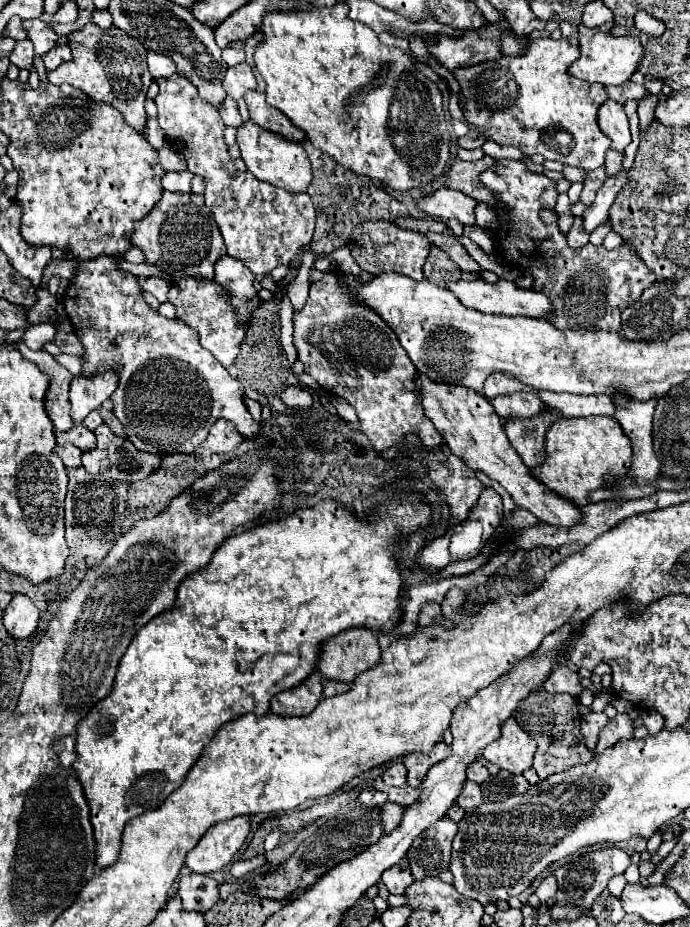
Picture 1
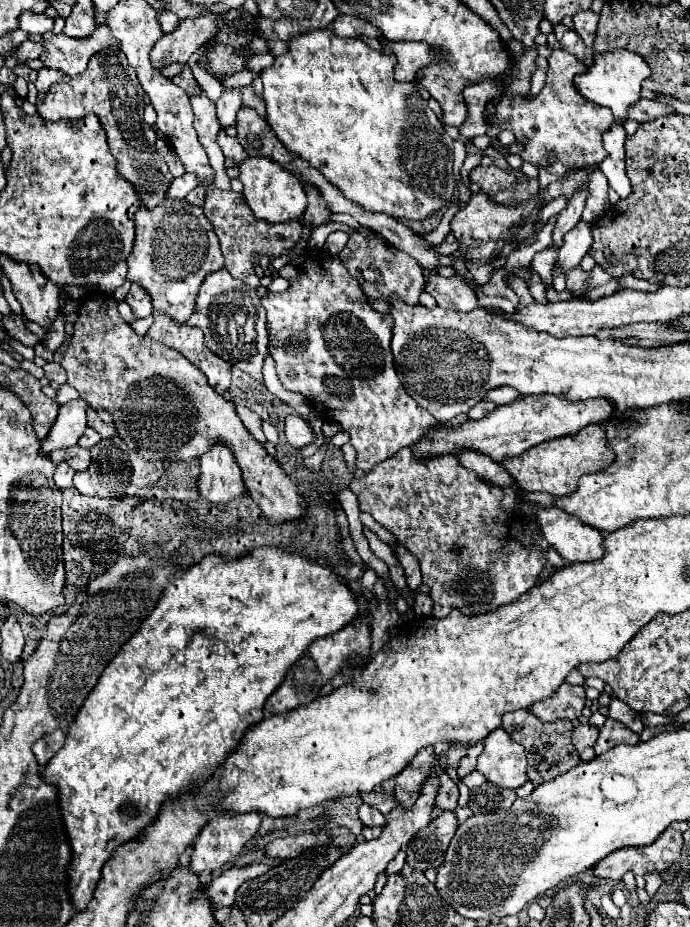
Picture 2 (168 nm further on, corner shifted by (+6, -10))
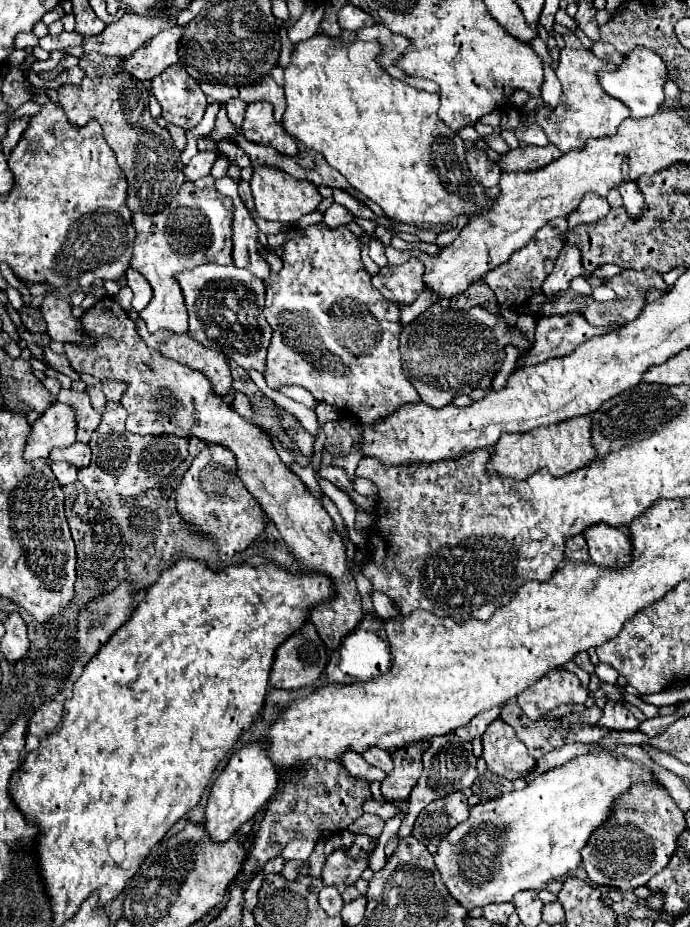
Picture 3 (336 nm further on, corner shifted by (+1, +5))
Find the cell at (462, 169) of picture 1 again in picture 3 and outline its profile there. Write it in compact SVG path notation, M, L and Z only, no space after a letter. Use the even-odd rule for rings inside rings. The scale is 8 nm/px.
M552 143L546 147L518 147L502 155L500 167L502 171L534 171L538 167L546 167L558 157L562 157L562 151Z

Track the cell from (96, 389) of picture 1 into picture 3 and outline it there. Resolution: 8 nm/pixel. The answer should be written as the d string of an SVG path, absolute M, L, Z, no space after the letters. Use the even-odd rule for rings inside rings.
M52 405L40 419L32 423L32 433L26 439L24 459L34 461L48 457L56 447L70 447L76 441L76 423L68 405Z

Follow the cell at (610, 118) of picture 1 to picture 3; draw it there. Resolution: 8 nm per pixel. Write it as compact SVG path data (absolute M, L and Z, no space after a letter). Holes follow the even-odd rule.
M626 181L624 185L620 185L620 195L624 199L624 209L626 209L628 217L638 219L642 215L642 207L644 207L644 197L642 197L638 185Z

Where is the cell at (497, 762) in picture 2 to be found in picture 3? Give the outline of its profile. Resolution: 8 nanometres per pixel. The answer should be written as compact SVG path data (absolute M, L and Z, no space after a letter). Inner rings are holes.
M496 719L488 725L482 735L482 743L482 759L486 761L488 771L506 777L508 781L526 777L536 765L524 749L524 743L516 737L516 733L512 733L510 725L504 725L504 721Z

